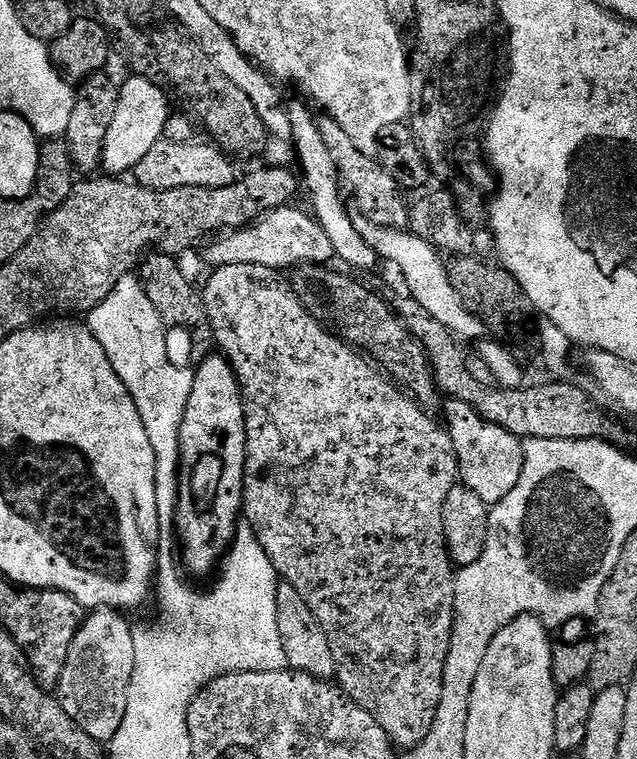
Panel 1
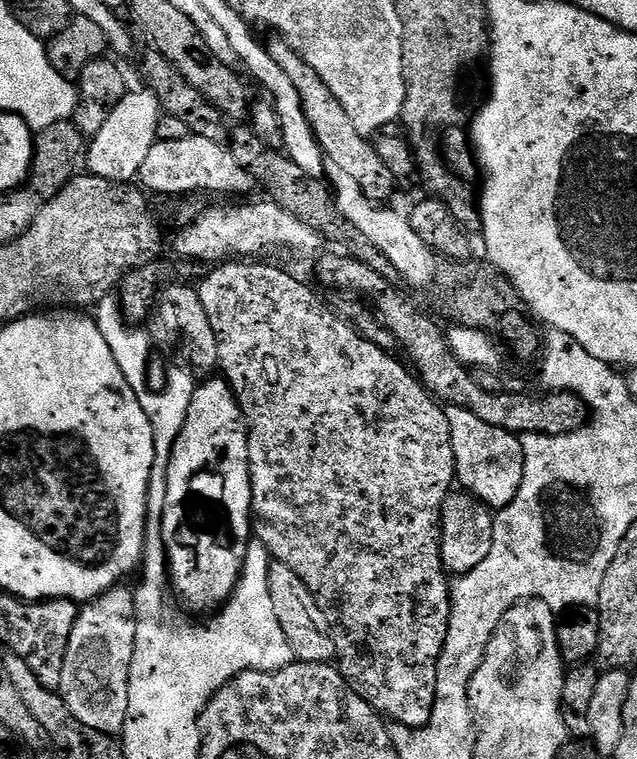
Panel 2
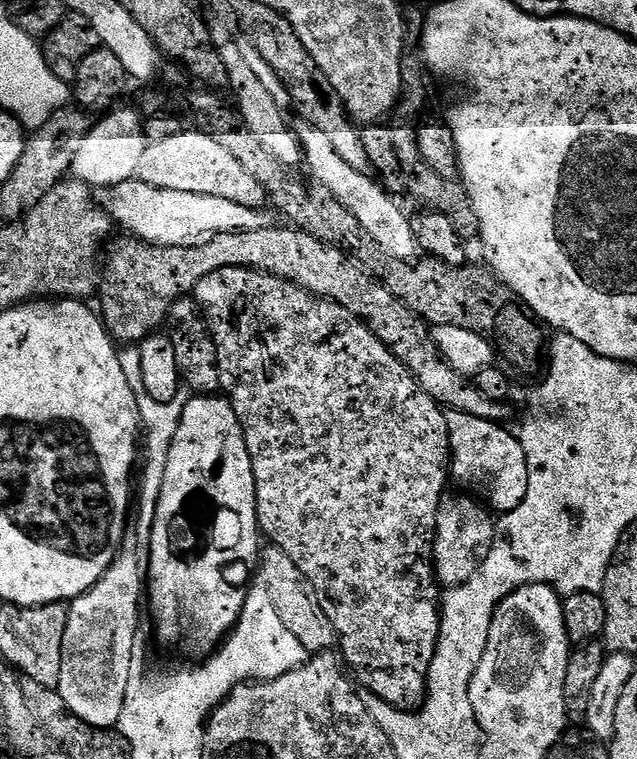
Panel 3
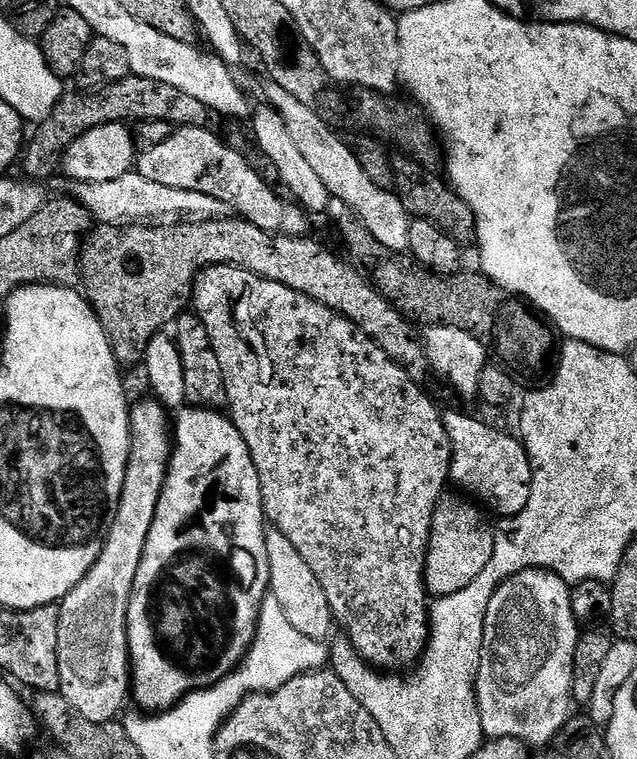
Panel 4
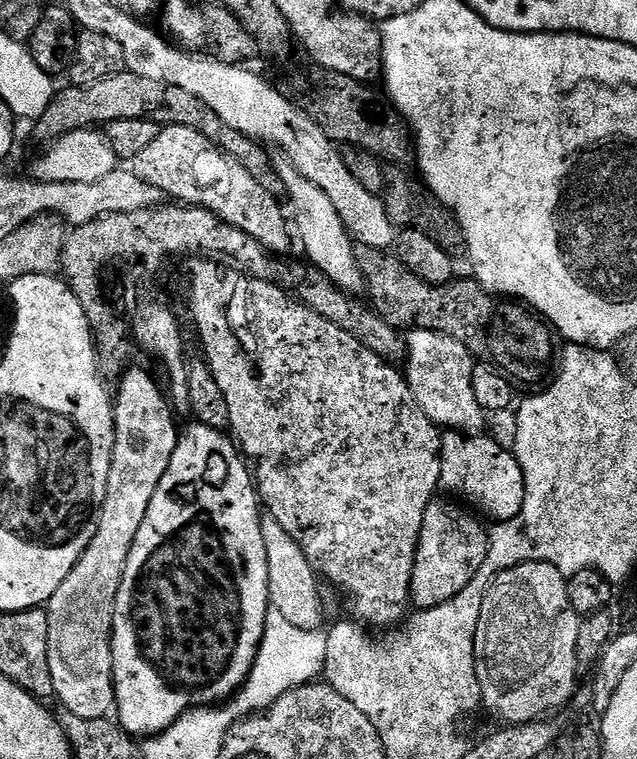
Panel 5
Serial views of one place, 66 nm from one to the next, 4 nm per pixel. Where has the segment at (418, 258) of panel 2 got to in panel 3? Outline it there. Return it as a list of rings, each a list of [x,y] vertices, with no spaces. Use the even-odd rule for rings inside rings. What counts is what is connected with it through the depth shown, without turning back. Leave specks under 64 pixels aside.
[[[301,123],[299,127],[300,146],[304,149],[306,164],[312,167],[312,172],[316,175],[313,176],[315,183],[325,184],[330,194],[334,194],[334,198],[338,198],[338,202],[342,202],[342,206],[346,206],[346,210],[350,210],[350,214],[354,214],[354,218],[362,222],[362,227],[378,241],[378,246],[382,246],[386,254],[399,260],[415,261],[418,249],[409,213],[404,213],[384,193],[385,185],[375,179],[370,180],[371,177],[365,172],[354,170],[354,166],[350,166],[341,158],[338,150],[334,150],[334,146],[326,139],[326,134],[322,134],[322,130],[314,130],[314,126],[306,123]]]

